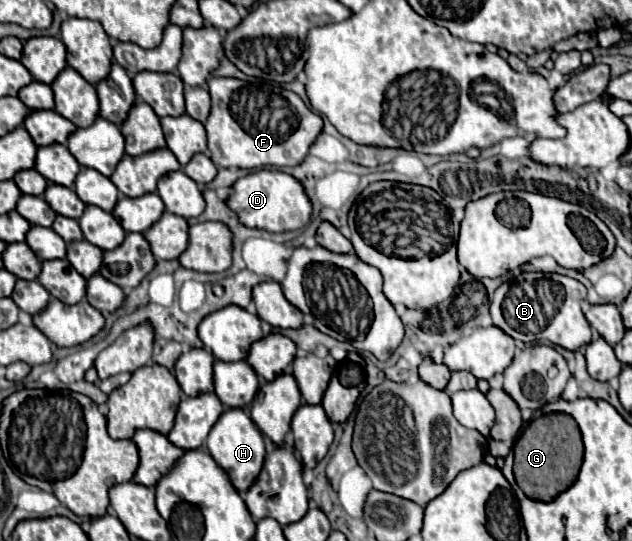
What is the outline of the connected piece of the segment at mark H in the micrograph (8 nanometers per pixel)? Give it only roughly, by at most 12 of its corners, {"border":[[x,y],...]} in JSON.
{"border":[[226,409],[206,449],[244,493],[264,465],[264,435]]}

